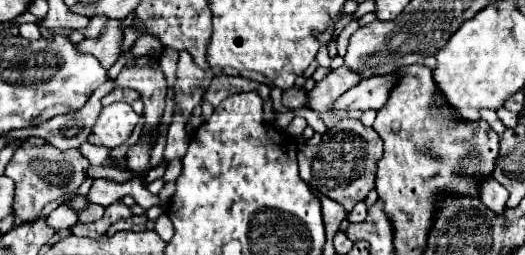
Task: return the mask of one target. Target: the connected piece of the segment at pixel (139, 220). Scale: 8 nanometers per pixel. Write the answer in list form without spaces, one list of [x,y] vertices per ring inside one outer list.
[[[134,215],[132,219],[114,223],[106,235],[114,235],[114,233],[118,233],[120,229],[124,229],[124,231],[146,231],[146,223],[148,223],[148,217],[146,217],[146,215]]]

